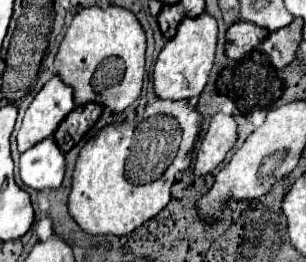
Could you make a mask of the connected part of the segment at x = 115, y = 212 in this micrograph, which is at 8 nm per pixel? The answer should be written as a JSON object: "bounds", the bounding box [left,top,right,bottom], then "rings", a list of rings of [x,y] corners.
{"bounds":[68,100,202,236],"rings":[[[178,100],[178,102],[172,102],[170,106],[174,106],[174,110],[172,114],[166,112],[166,116],[174,116],[174,120],[178,120],[178,128],[182,128],[182,140],[178,140],[178,152],[174,152],[174,164],[170,164],[170,168],[164,168],[162,176],[152,182],[136,186],[128,182],[124,176],[126,158],[130,156],[130,146],[134,140],[134,128],[138,128],[138,120],[110,124],[82,146],[76,158],[74,172],[72,172],[68,212],[72,220],[86,234],[92,234],[92,236],[130,234],[132,230],[140,228],[144,222],[154,218],[170,202],[170,188],[174,184],[176,174],[190,166],[190,154],[192,154],[192,148],[200,130],[200,120],[202,120],[202,116],[196,112],[194,106],[190,106],[188,100]]]}

